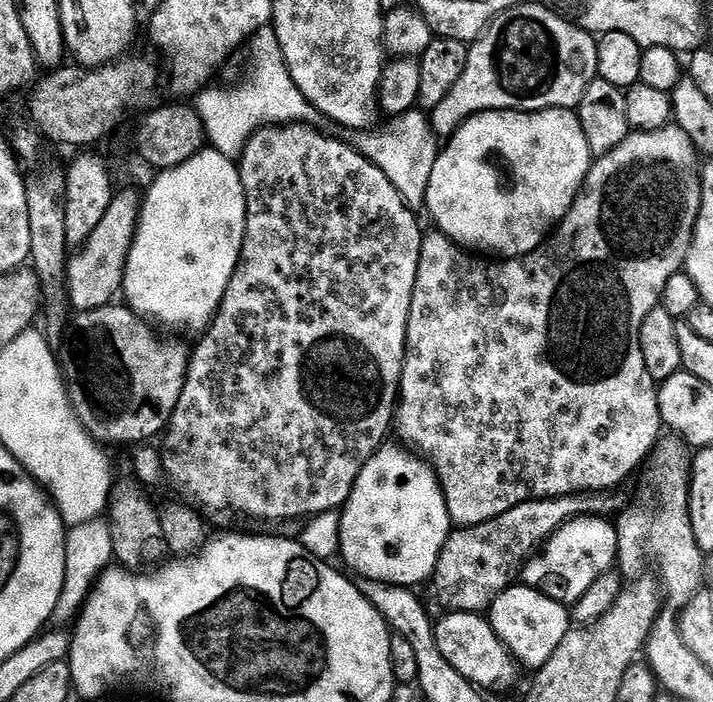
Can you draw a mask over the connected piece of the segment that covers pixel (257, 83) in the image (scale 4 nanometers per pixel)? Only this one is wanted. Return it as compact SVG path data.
M261 30L251 44L252 69L248 77L233 88L212 88L194 101L196 113L204 124L207 143L229 158L239 158L248 140L259 128L267 128L270 124L312 122L318 116L314 105L305 98L302 90L298 90L294 78L290 78L280 45L274 42L273 37Z

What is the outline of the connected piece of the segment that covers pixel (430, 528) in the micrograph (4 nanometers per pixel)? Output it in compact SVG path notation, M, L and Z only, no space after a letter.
M382 446L362 466L352 487L352 493L344 503L340 515L340 545L338 556L344 559L343 567L349 573L365 576L373 584L393 584L411 589L429 579L440 551L450 538L450 521L444 502L444 492L436 480L436 473L419 455L400 448Z

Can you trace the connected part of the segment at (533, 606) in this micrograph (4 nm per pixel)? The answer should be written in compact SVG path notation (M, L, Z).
M509 586L493 599L490 605L490 623L496 631L496 636L512 656L521 665L529 664L532 670L536 670L547 662L565 633L569 631L570 616L565 605L551 600L537 588L519 587Z

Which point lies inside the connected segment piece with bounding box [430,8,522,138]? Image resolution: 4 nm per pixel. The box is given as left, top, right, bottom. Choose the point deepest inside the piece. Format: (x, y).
(476, 92)

